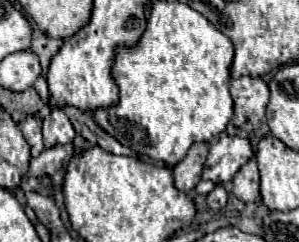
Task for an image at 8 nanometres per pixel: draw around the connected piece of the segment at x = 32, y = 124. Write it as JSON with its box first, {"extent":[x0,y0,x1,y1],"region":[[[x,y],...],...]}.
{"extent":[18,115,44,157],"region":[[[26,115],[18,123],[18,129],[22,131],[24,139],[28,141],[30,149],[32,149],[32,157],[38,157],[40,151],[44,149],[44,145],[42,145],[42,133],[40,133],[40,121],[34,115]]]}

